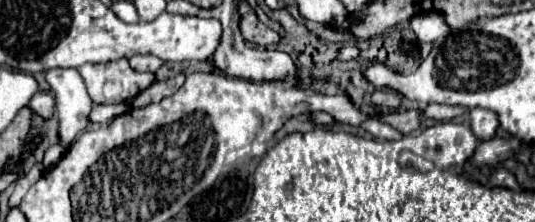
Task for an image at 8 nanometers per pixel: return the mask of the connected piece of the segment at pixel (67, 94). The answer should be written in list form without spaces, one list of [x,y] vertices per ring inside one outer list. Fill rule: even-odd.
[[[53,69],[45,73],[45,79],[51,85],[57,101],[59,143],[69,147],[73,139],[89,125],[89,111],[93,101],[89,99],[77,69]]]

